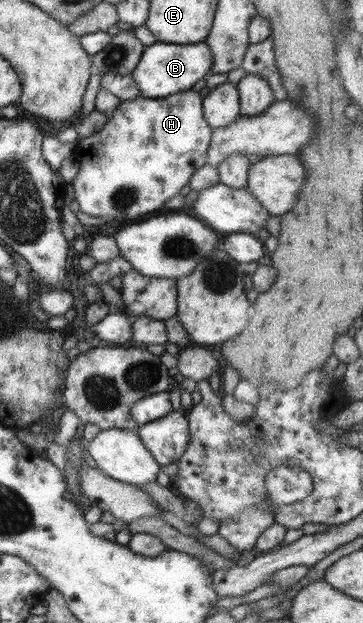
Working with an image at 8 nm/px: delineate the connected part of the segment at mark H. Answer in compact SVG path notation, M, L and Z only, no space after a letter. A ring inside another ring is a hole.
M193 91L174 93L162 99L140 97L132 101L124 100L103 128L88 138L76 140L72 158L79 162L81 168L69 189L80 210L104 220L142 220L148 212L158 212L165 208L165 202L179 194L194 172L207 163L213 129L203 118L202 102L200 93Z

